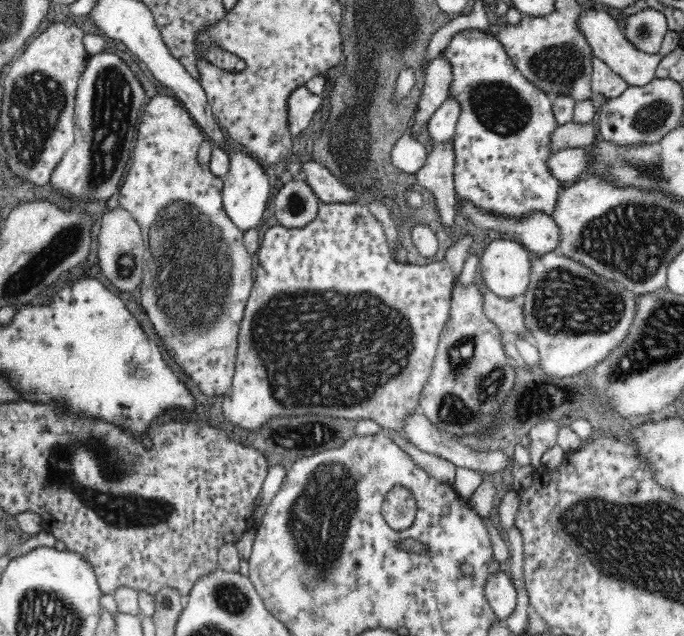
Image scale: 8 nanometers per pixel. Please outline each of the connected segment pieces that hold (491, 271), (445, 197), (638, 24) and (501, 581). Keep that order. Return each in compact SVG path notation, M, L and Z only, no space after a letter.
M496 240L483 251L480 279L486 288L504 298L524 296L531 279L530 252L518 242Z
M450 136L444 142L434 141L424 166L415 174L418 184L435 198L442 220L440 224L445 227L442 235L450 232L456 216L454 206L458 204L458 198L455 193L455 162L455 136Z
M650 8L626 20L624 35L638 50L658 54L662 40L668 32L667 17L661 11Z
M501 572L491 576L487 580L485 593L490 606L502 620L512 616L518 604L518 590L510 577Z

